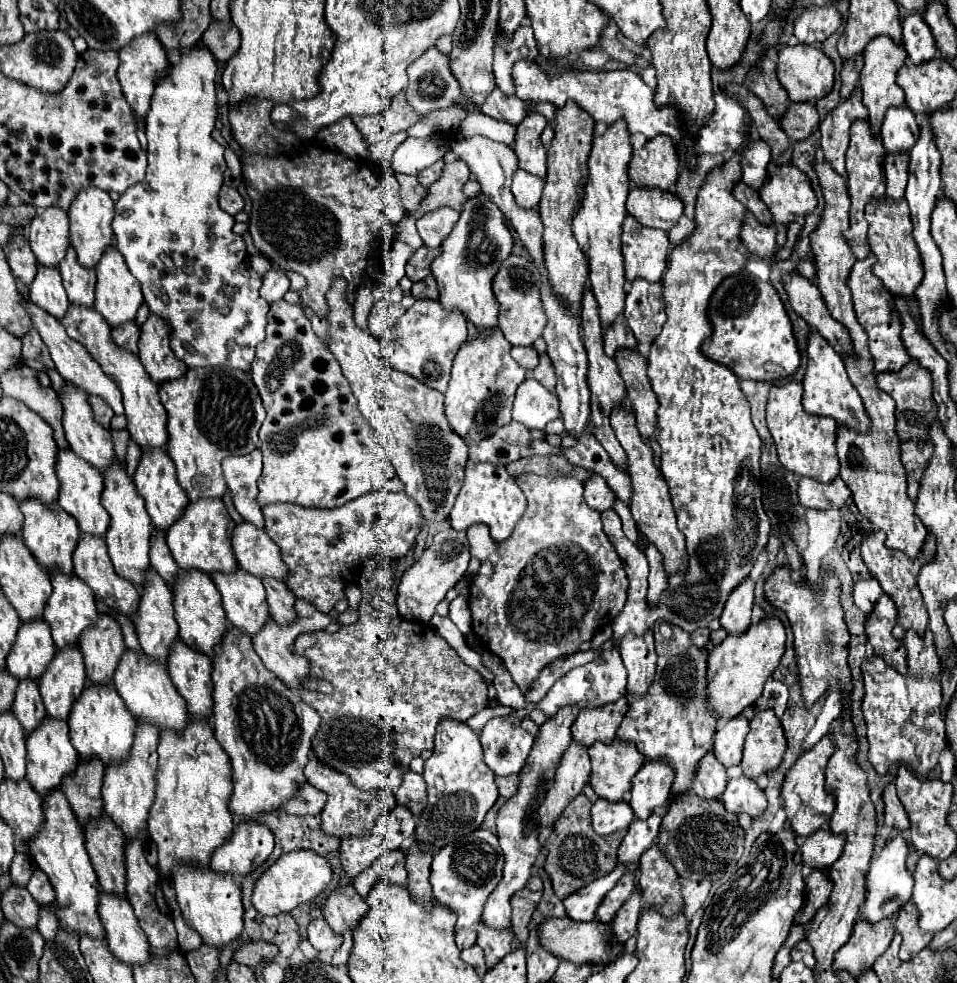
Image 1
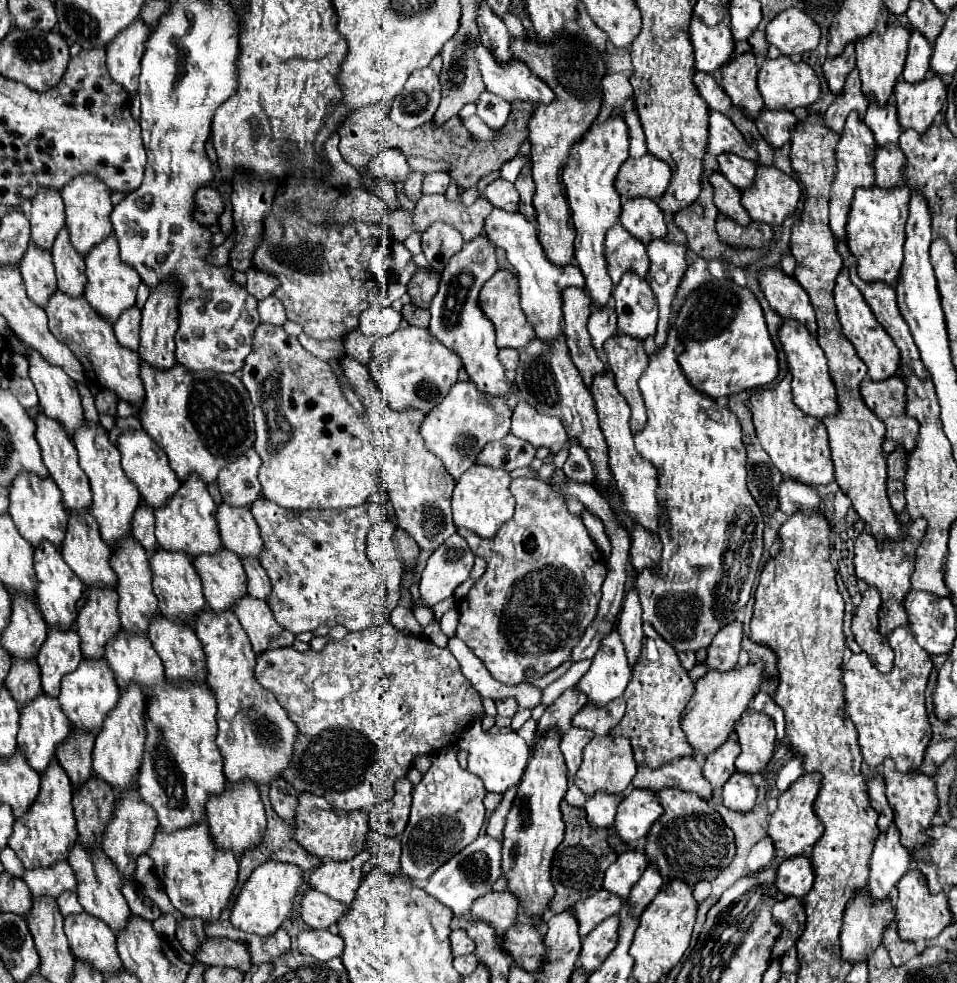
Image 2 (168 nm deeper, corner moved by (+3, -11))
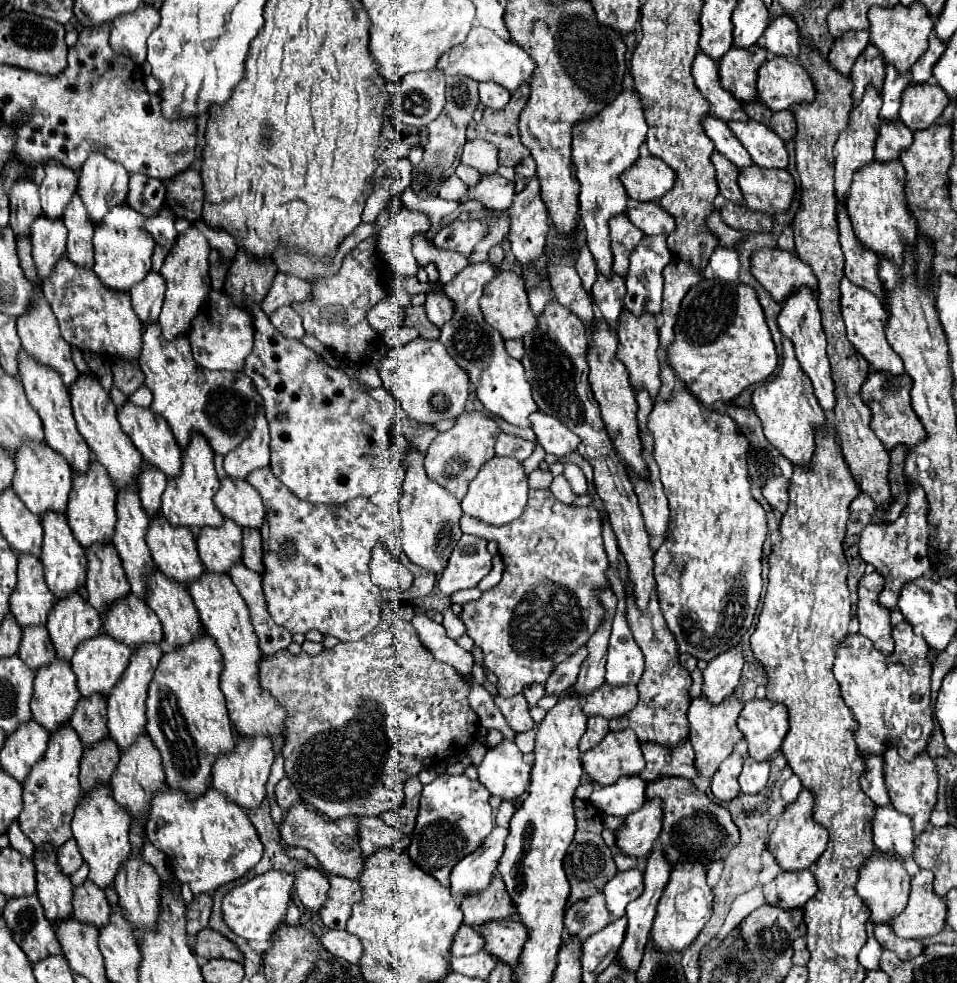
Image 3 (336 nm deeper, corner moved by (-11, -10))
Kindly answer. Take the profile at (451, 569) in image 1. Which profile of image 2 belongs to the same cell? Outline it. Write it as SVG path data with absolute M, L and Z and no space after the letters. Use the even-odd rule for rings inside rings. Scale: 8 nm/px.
M452 534L428 560L422 580L420 594L428 606L450 598L468 576L474 566L474 554L460 534Z

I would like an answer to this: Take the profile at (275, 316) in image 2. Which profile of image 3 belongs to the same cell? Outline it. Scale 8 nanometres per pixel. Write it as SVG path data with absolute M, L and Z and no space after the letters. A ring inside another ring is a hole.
M280 307L276 309L272 315L270 315L270 321L272 325L286 337L294 337L294 339L302 339L304 335L304 327L302 327L302 321L300 321L300 315L290 307Z

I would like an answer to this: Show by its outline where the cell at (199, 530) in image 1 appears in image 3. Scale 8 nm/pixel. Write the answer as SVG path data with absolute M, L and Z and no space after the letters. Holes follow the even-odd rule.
M194 435L188 449L184 451L182 461L182 475L176 479L168 479L168 487L162 495L164 511L162 515L168 519L172 527L188 527L192 531L204 527L218 527L224 523L222 513L214 505L214 493L220 489L220 479L214 471L214 451L210 449L208 441L202 435Z

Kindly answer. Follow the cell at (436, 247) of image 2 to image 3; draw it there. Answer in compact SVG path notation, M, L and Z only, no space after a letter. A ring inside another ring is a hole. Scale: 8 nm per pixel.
M452 221L446 227L438 231L438 235L432 239L432 243L438 249L448 249L462 253L464 257L470 257L474 245L486 235L486 227L478 221Z

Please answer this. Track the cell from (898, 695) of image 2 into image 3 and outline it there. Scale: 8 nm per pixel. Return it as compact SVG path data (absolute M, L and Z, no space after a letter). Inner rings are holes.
M902 621L892 631L896 649L892 655L882 655L870 639L848 635L840 645L834 661L834 677L840 683L842 697L852 709L860 727L854 735L858 749L864 755L882 755L888 745L896 745L906 761L926 751L934 731L934 715L930 707L930 677L932 663L928 661L928 643L916 637L912 625Z

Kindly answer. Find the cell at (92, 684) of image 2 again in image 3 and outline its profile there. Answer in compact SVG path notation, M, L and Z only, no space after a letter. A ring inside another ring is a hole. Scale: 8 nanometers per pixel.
M98 635L94 639L80 643L74 657L72 657L72 671L76 675L80 695L90 697L94 693L98 693L102 697L108 697L108 693L120 683L120 679L130 663L130 655L132 655L132 651L126 645L114 641L108 635Z

